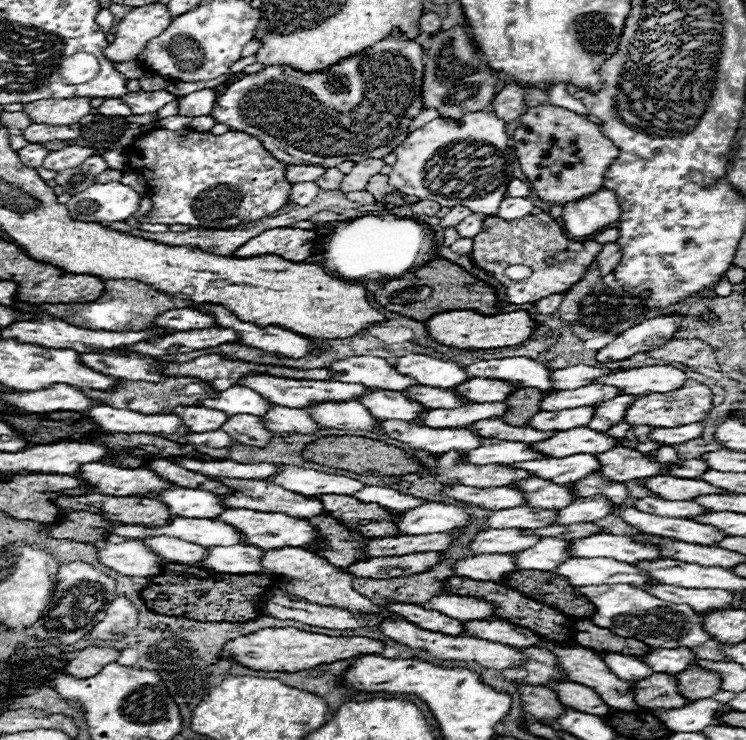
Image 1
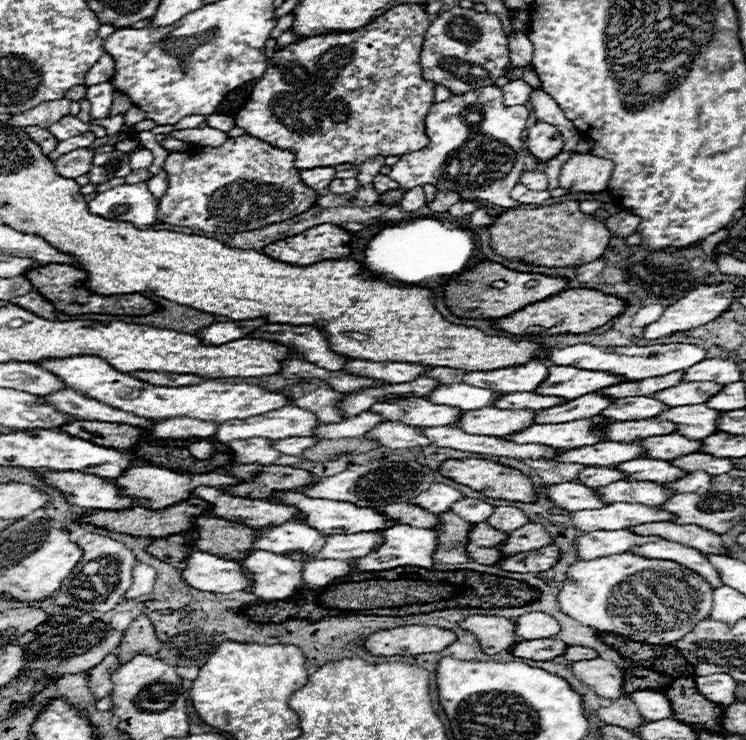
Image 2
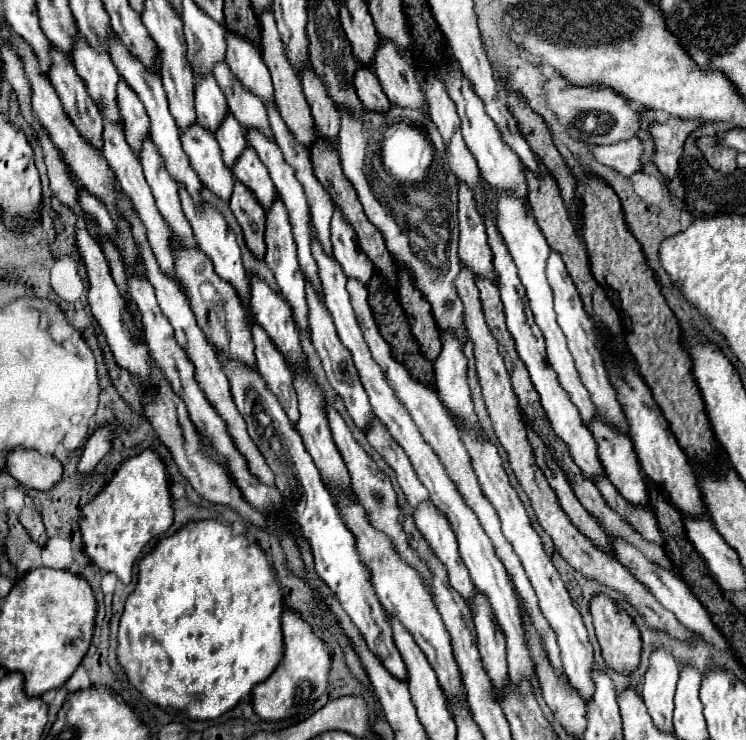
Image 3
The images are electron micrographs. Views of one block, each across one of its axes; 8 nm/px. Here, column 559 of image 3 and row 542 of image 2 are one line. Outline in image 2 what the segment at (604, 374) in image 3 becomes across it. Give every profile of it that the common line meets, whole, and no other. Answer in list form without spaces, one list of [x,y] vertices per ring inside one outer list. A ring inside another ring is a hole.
[[[284,522],[280,526],[262,526],[258,540],[254,540],[254,548],[272,550],[274,554],[284,554],[288,550],[304,550],[314,552],[324,544],[324,536],[298,522]]]

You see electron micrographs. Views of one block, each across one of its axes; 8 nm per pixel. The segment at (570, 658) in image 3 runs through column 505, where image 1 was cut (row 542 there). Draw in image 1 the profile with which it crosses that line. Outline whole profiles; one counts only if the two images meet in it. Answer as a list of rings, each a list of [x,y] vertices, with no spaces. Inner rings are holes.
[[[516,528],[506,530],[482,530],[474,536],[470,550],[474,554],[512,554],[530,548],[538,542],[538,536],[524,536]]]

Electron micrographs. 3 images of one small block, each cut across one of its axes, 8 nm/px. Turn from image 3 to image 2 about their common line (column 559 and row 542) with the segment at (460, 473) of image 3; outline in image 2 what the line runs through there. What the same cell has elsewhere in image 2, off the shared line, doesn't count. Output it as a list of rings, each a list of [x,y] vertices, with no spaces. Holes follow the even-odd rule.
[[[658,540],[658,542],[648,542],[642,546],[632,546],[628,552],[650,558],[650,560],[670,560],[676,562],[696,574],[700,574],[712,588],[722,586],[722,580],[718,576],[718,572],[712,568],[712,564],[708,562],[708,558],[704,558],[702,552],[676,544],[676,542],[668,542],[668,540]]]

